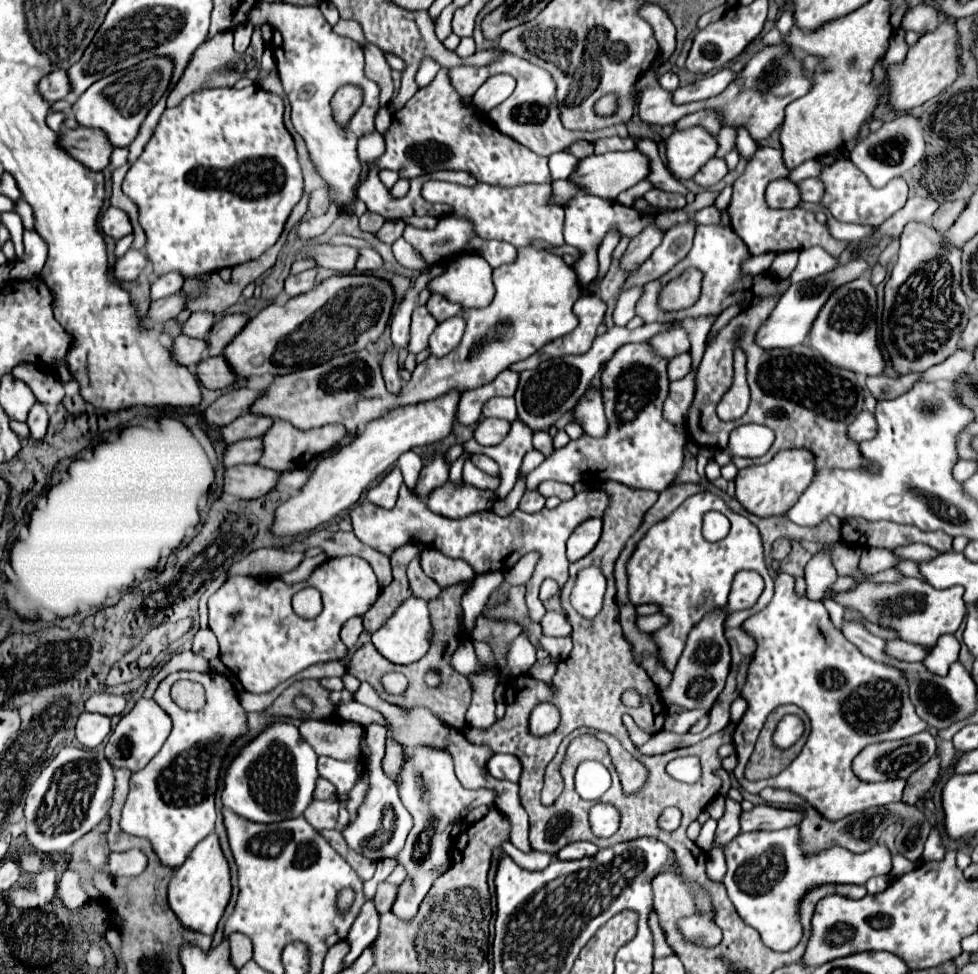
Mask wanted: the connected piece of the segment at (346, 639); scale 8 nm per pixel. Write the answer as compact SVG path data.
M355 616L355 618L347 620L345 626L343 626L343 632L341 632L343 644L347 648L353 648L357 644L357 638L359 638L361 632L363 632L363 618L361 616Z

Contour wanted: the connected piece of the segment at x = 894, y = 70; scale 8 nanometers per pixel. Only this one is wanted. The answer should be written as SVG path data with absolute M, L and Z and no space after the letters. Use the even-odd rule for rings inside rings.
M941 22L935 32L929 32L919 38L907 52L907 58L899 66L889 68L889 86L891 86L891 108L893 110L911 110L937 94L941 94L949 84L959 76L959 30L955 24Z

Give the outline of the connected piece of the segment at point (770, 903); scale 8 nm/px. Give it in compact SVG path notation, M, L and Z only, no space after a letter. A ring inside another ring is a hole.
M785 828L777 832L741 832L723 848L727 860L723 884L733 906L761 934L763 944L777 952L789 952L801 942L799 904L813 888L823 884L865 884L873 876L889 874L892 868L891 854L883 845L876 844L863 854L835 846L817 856L803 856L797 842L799 828Z

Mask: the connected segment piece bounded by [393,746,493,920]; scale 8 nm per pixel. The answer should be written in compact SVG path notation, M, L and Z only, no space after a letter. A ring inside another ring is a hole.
M415 746L413 752L405 754L405 766L401 766L401 772L397 772L397 786L401 802L413 816L413 828L407 836L405 848L397 856L397 860L407 868L411 878L399 886L399 896L393 904L393 912L403 920L411 920L435 880L431 870L445 866L451 860L451 826L457 824L457 820L465 820L465 814L471 808L481 804L493 804L493 790L481 792L463 788L453 772L453 758L449 756L449 752L429 746ZM423 838L427 838L427 846L423 846Z

